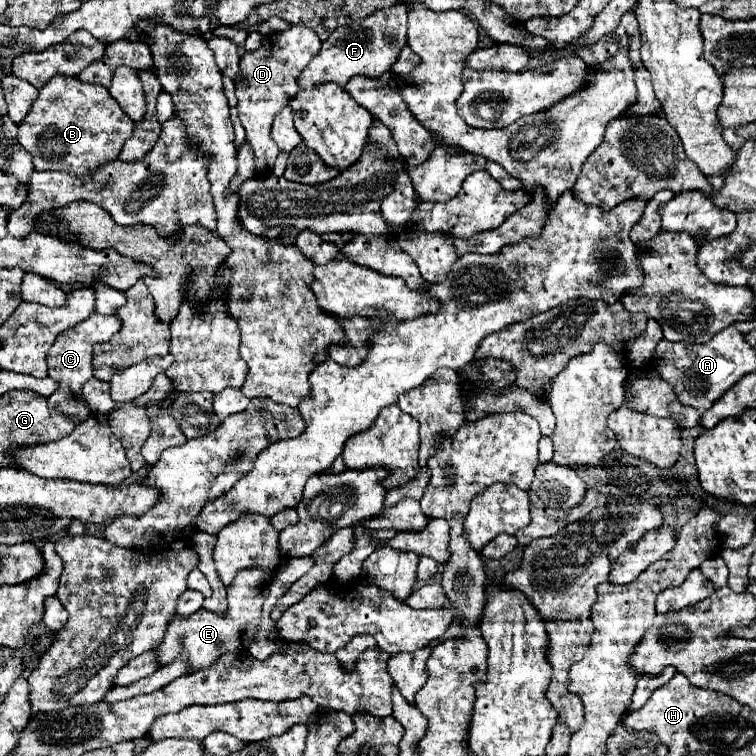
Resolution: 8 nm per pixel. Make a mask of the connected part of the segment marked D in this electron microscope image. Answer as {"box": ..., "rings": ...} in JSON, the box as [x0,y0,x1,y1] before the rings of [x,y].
{"box":[236,26,320,168],"rings":[[[290,26],[282,32],[272,32],[262,38],[260,48],[246,52],[240,60],[242,80],[236,82],[236,96],[238,96],[238,116],[242,126],[246,128],[246,140],[254,151],[257,168],[272,168],[278,148],[276,142],[270,138],[270,126],[274,116],[294,98],[298,92],[298,76],[308,66],[312,56],[320,50],[320,38],[312,28]]]}

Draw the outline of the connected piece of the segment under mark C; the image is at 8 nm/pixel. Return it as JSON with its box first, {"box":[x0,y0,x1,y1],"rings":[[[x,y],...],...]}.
{"box":[48,312,120,422],"rings":[[[94,312],[90,318],[76,324],[74,328],[62,332],[56,338],[56,342],[48,350],[48,360],[50,360],[50,376],[60,382],[60,388],[48,398],[50,408],[56,408],[56,410],[72,416],[76,422],[90,416],[88,404],[84,402],[84,396],[80,390],[82,390],[82,384],[92,376],[92,346],[98,342],[108,342],[118,330],[120,330],[120,318],[116,314],[100,316],[98,312]]]}

